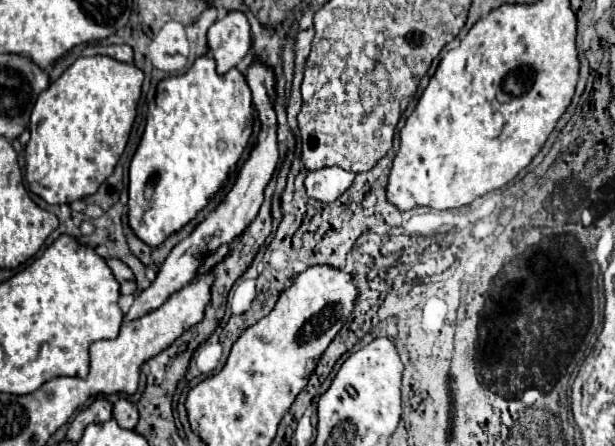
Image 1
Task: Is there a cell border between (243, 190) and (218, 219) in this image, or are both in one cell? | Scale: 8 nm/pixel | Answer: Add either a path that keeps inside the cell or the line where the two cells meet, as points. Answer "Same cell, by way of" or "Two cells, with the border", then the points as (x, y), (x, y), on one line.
Same cell, by way of (233, 205)

